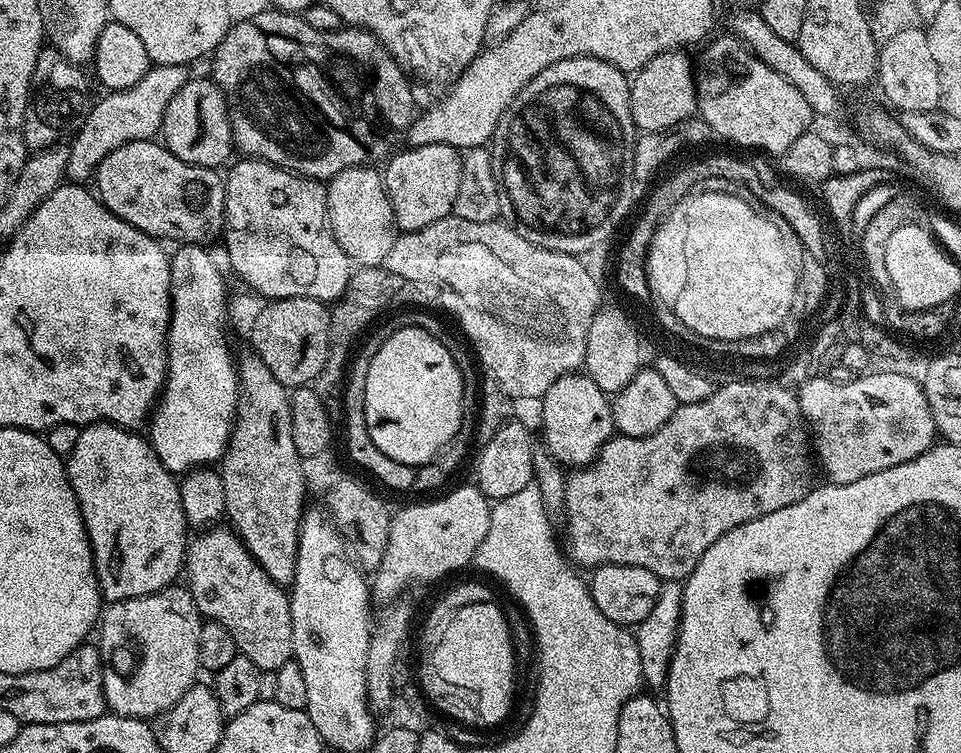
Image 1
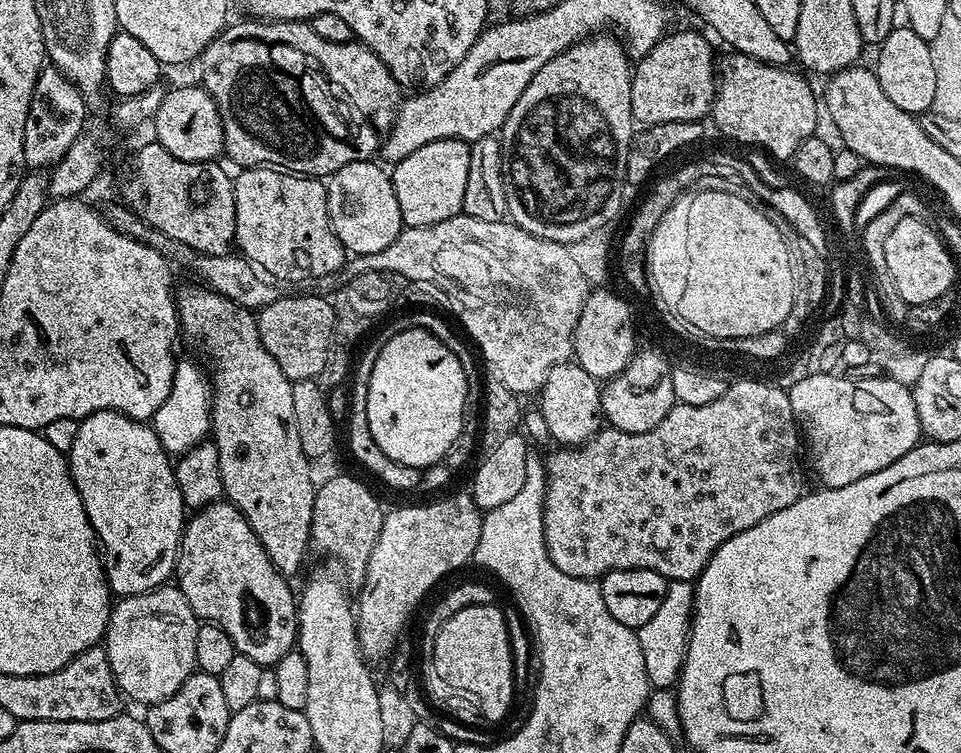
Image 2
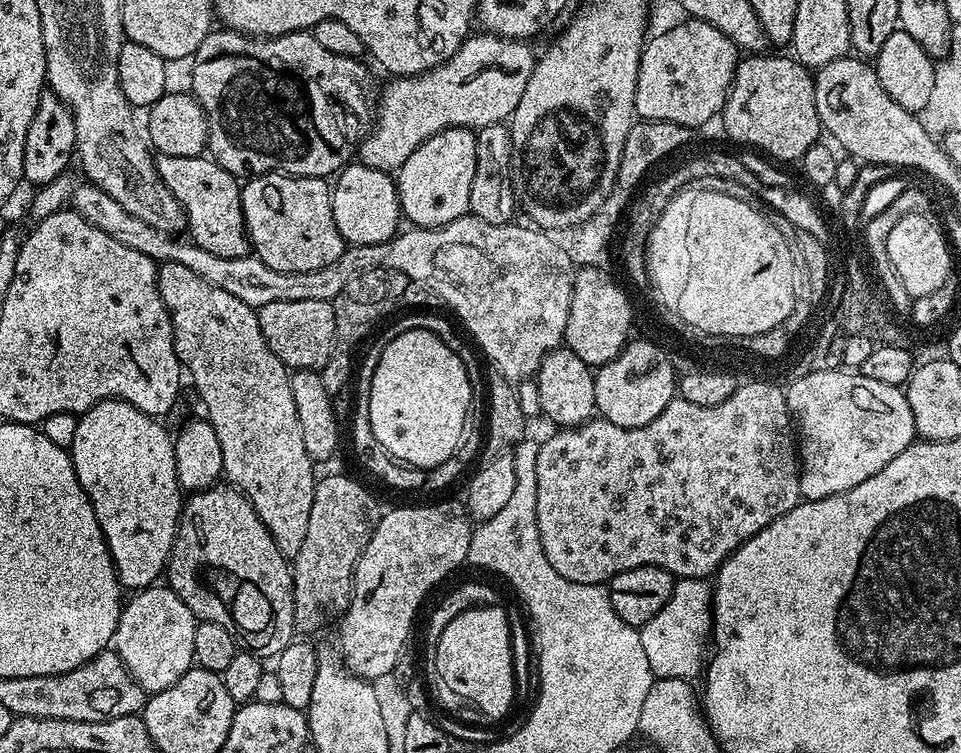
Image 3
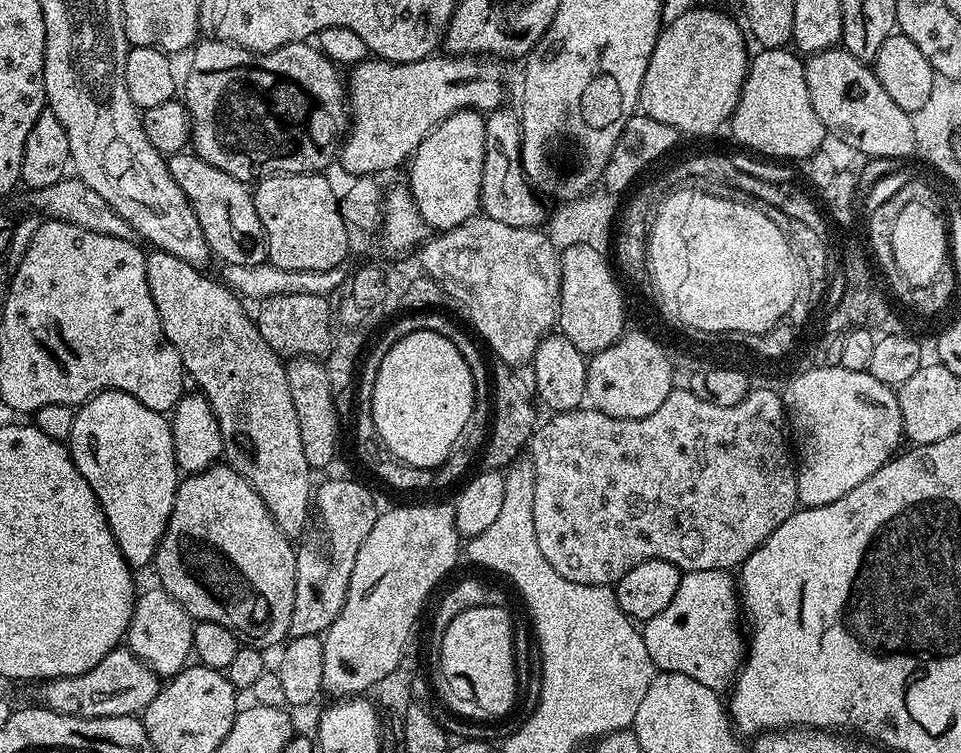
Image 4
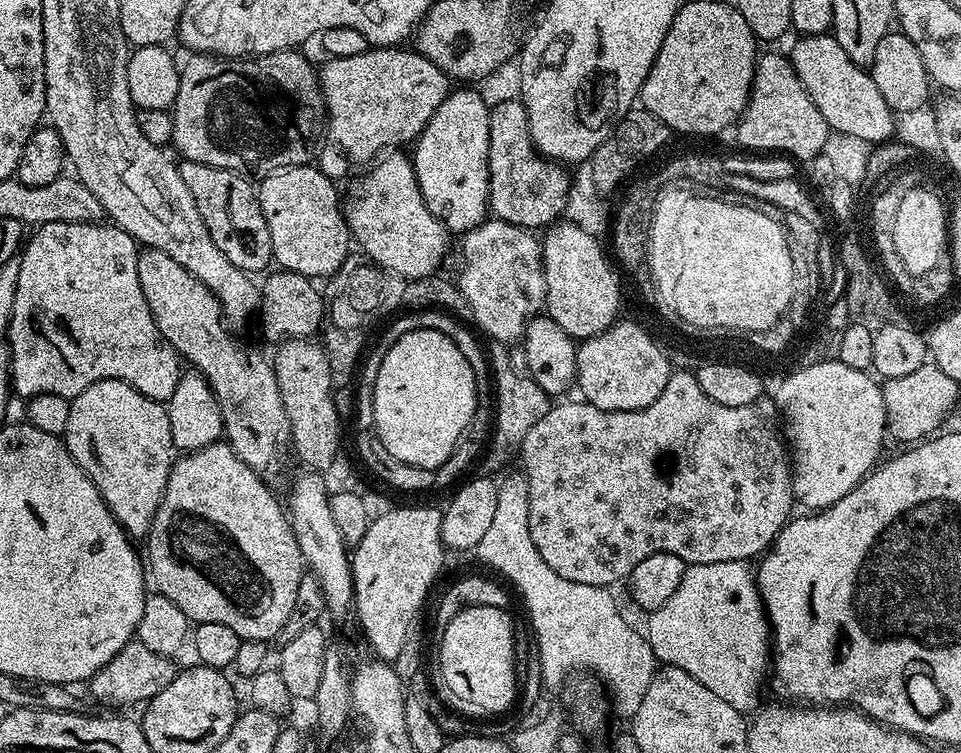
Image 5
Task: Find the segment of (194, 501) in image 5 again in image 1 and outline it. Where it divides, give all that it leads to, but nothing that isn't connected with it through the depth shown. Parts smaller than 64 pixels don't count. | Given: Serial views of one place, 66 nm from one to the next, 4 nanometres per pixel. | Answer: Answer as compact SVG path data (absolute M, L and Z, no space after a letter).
M216 526L207 534L200 534L196 541L189 543L186 548L186 555L184 557L184 568L186 569L186 576L188 572L187 587L190 589L196 608L200 611L201 617L204 620L213 620L222 626L226 626L226 630L230 630L230 638L234 638L239 655L250 658L250 662L254 662L260 668L261 672L277 672L286 663L286 661L293 659L292 654L292 619L290 618L290 596L281 585L274 583L272 579L266 574L266 570L262 570L262 566L258 566L258 562L246 550L246 546L236 535L235 531L228 526Z

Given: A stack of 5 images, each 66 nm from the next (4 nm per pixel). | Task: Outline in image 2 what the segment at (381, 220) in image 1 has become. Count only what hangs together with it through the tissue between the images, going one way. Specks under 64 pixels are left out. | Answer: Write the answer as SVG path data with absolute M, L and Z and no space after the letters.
M374 160L347 163L334 172L326 184L327 210L332 229L345 251L351 255L369 256L384 250L404 227L391 175L376 163Z

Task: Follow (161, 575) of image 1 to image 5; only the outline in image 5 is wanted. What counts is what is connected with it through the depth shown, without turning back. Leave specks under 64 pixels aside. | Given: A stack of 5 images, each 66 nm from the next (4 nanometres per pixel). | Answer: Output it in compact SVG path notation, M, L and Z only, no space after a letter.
M99 380L86 386L82 394L72 397L70 419L66 421L62 439L74 462L78 462L78 466L82 466L82 470L94 482L94 486L98 486L98 494L102 494L106 506L129 537L147 537L164 497L168 475L174 463L167 407L159 400L146 398L146 394L134 390L134 386L121 380Z

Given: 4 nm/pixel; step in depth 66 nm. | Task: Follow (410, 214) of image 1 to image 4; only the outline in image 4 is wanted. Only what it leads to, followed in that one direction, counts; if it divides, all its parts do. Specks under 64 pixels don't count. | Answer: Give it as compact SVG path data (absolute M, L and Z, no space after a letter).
M463 108L461 112L450 114L418 146L418 150L410 157L412 169L408 172L406 184L422 214L425 225L429 229L457 228L462 222L472 219L481 211L482 162L485 154L486 126L484 125L484 116L474 111L473 108Z

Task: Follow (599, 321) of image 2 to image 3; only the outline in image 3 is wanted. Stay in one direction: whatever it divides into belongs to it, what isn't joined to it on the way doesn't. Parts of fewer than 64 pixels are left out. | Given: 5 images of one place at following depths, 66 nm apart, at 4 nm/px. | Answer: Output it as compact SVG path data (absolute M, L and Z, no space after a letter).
M588 266L572 277L572 297L570 298L570 318L566 318L564 344L582 362L589 366L599 366L610 362L629 343L628 331L632 328L632 304L628 296L596 266Z

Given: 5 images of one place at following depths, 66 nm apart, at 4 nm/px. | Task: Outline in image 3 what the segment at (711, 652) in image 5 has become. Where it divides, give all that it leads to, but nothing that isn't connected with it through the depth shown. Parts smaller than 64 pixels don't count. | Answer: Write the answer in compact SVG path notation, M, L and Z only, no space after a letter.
M677 579L670 602L666 602L666 606L662 606L662 610L658 610L658 614L638 631L642 638L642 651L650 661L655 679L699 677L712 635L712 589L709 581Z

